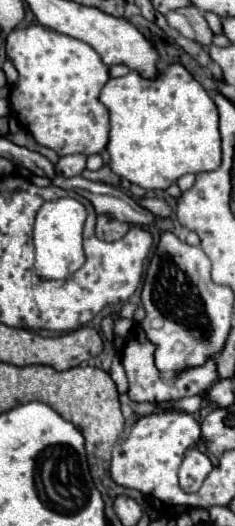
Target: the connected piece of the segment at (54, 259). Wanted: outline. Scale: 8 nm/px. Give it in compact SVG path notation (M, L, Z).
M60 198L44 202L36 214L34 224L34 246L36 246L36 270L38 276L58 280L68 278L84 264L82 250L82 226L86 220L86 208L74 198Z

